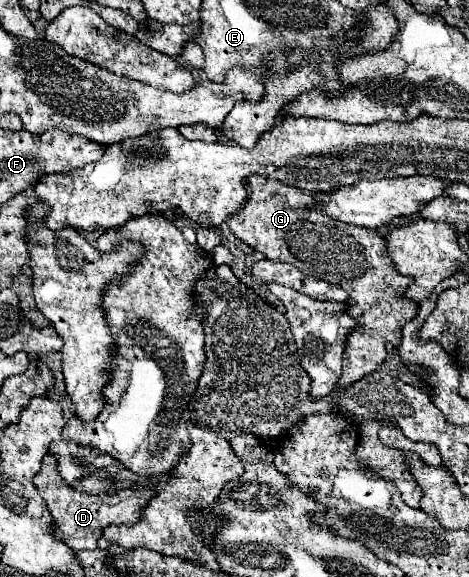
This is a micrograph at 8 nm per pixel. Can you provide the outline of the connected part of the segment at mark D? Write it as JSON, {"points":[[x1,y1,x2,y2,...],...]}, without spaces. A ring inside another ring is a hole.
{"points":[[52,452,46,454,46,458,42,460,42,468,40,472,34,476,34,486,38,488,38,494,44,496,48,510,52,514,52,518,56,520,56,536,66,542,74,552,80,550,94,550,98,538,102,536,102,530,110,524,134,524,142,520,144,508,150,502,150,498,154,498,154,488,142,488,142,490,122,490,116,494,86,494,86,492,78,492,72,486,68,486,62,476,58,474,58,466,56,466,56,458]]}

